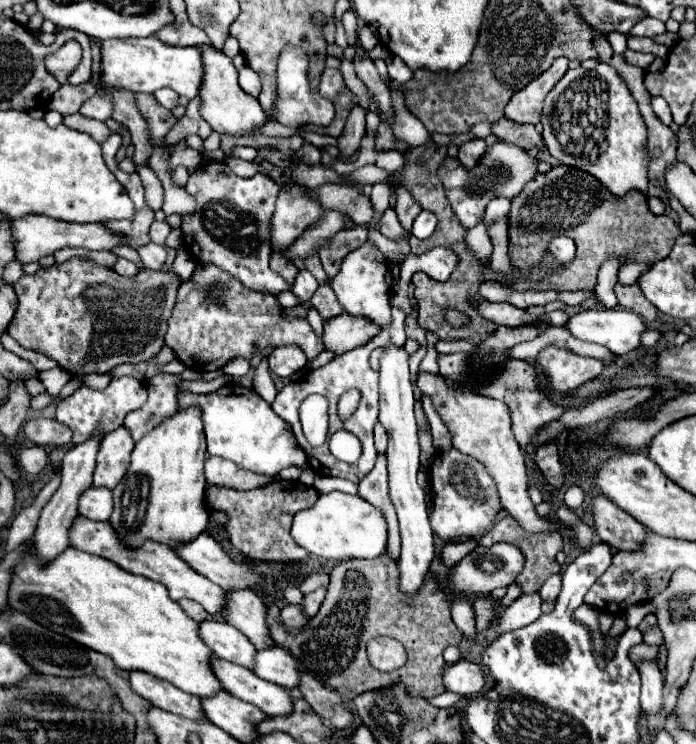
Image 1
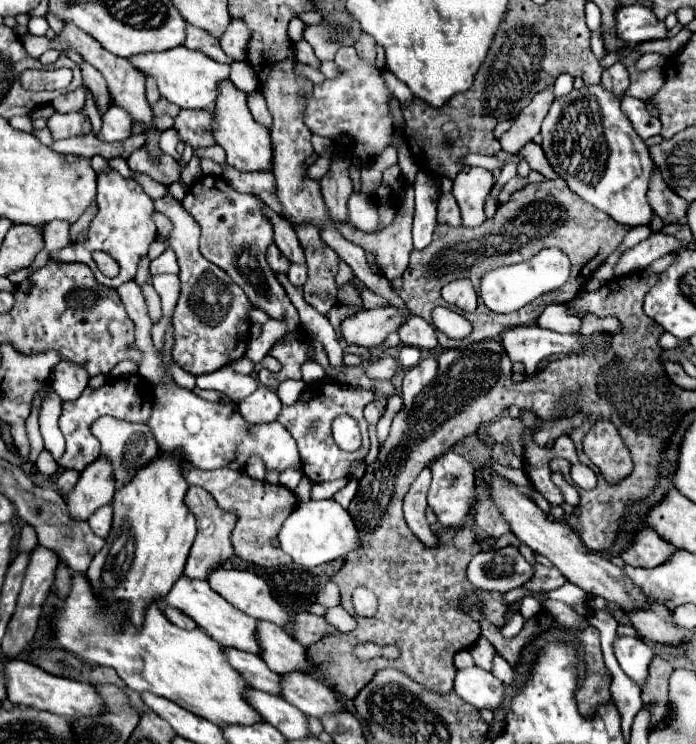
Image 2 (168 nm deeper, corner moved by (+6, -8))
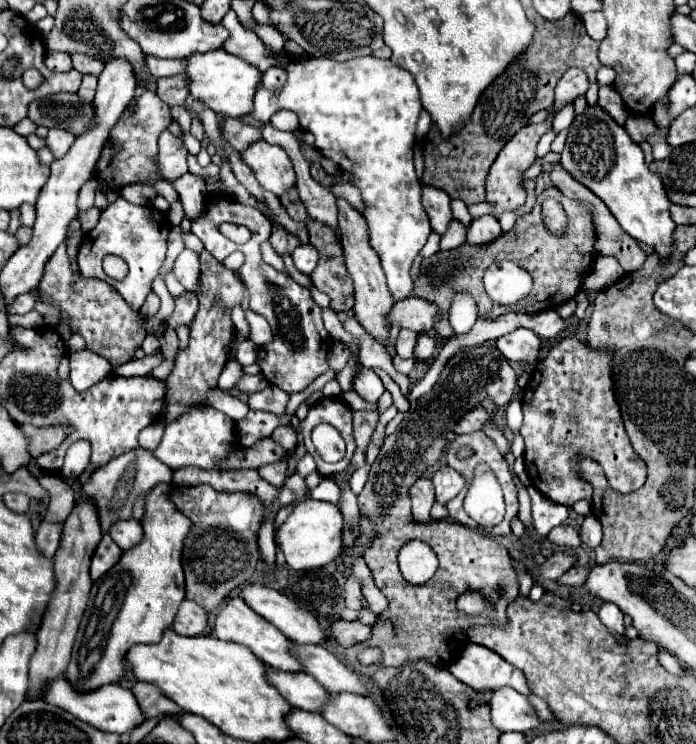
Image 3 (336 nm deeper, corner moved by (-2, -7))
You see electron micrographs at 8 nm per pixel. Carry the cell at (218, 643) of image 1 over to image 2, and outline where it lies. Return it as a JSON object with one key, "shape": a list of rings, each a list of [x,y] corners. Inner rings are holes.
{"shape":[[[225,648],[225,654],[227,654],[231,666],[239,674],[243,674],[255,690],[263,690],[267,694],[279,696],[279,692],[281,692],[281,684],[279,684],[281,674],[275,674],[273,670],[269,670],[267,664],[259,660],[259,656],[249,654],[249,652],[241,652],[237,648]]]}

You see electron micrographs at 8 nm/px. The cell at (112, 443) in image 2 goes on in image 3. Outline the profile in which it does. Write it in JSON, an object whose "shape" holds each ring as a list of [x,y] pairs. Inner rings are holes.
{"shape":[[[135,447],[123,455],[119,455],[117,459],[111,459],[111,463],[99,467],[91,479],[83,485],[81,495],[79,497],[93,497],[99,509],[99,519],[101,519],[101,527],[103,533],[107,533],[107,529],[111,527],[111,523],[115,523],[117,519],[127,519],[131,517],[133,511],[133,503],[139,495],[147,493],[151,487],[155,487],[157,483],[169,483],[171,481],[171,467],[161,463],[153,451],[143,449],[143,447]]]}

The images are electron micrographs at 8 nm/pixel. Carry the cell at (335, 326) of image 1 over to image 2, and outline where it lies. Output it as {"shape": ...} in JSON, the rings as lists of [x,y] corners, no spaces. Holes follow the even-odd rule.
{"shape":[[[373,308],[361,310],[341,324],[341,334],[347,344],[357,344],[363,348],[379,346],[391,332],[399,330],[399,326],[411,316],[409,310],[403,308]]]}

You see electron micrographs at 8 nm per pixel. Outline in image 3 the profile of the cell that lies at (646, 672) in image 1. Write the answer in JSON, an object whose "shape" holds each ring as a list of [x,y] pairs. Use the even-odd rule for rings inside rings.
{"shape":[[[603,603],[599,609],[599,619],[609,629],[609,633],[615,637],[615,641],[627,641],[625,625],[623,625],[623,613],[613,603]]]}

